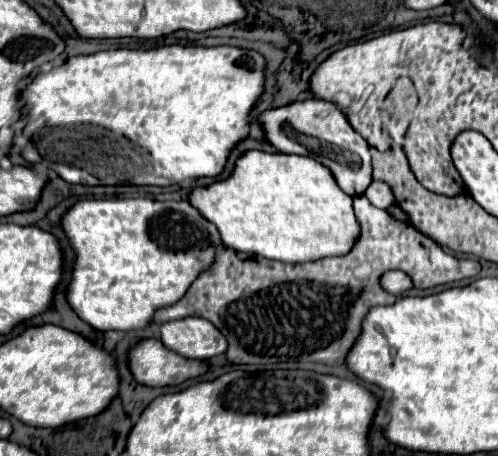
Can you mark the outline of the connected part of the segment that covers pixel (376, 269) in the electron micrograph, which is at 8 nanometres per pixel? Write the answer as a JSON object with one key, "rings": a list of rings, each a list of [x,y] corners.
{"rings":[[[365,196],[353,198],[353,210],[359,222],[359,236],[353,242],[351,252],[345,256],[329,256],[309,264],[285,264],[277,260],[265,260],[261,256],[233,252],[229,248],[215,248],[213,264],[197,276],[181,302],[159,308],[153,314],[151,324],[163,324],[187,316],[209,320],[227,340],[225,356],[233,364],[275,364],[275,362],[323,362],[343,364],[345,352],[361,332],[361,320],[373,306],[393,304],[397,298],[387,294],[379,286],[379,278],[387,270],[403,270],[409,274],[415,288],[429,288],[463,278],[475,278],[481,270],[477,260],[457,260],[445,254],[439,244],[417,232],[409,222],[391,218],[385,210],[371,206]]]}

